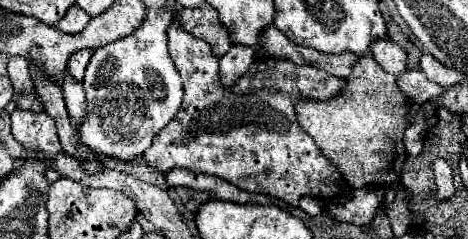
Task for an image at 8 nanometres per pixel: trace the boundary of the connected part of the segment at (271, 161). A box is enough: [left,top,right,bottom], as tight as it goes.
[143,23,351,207]

